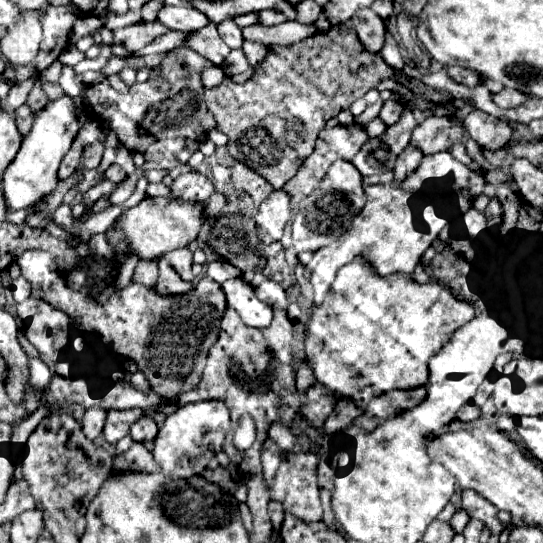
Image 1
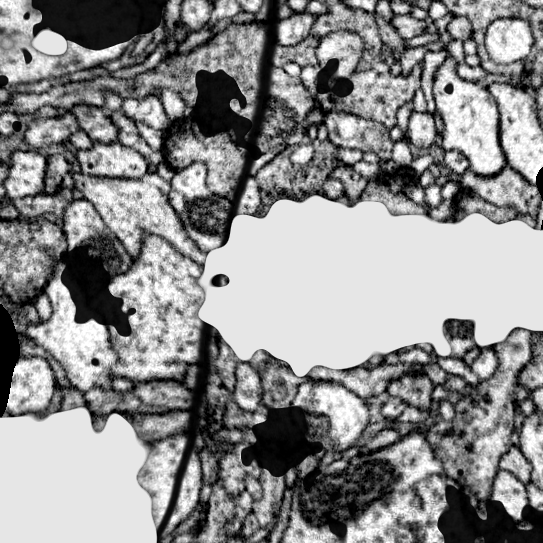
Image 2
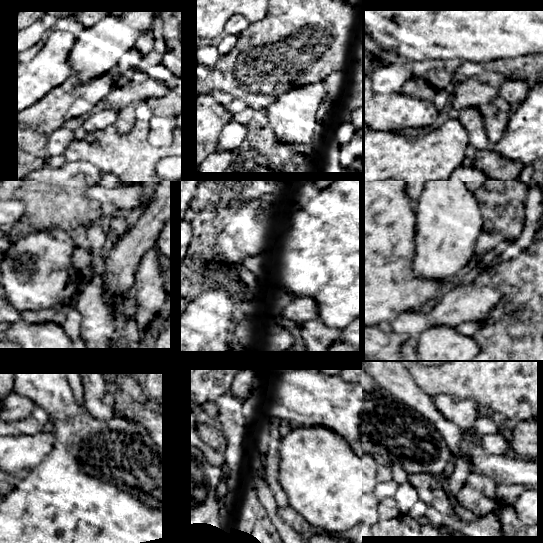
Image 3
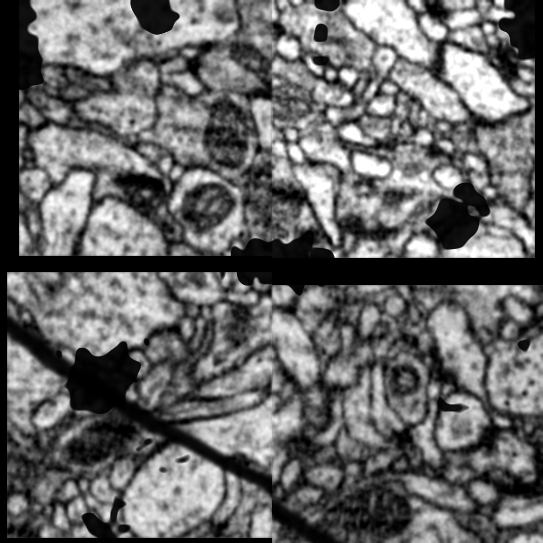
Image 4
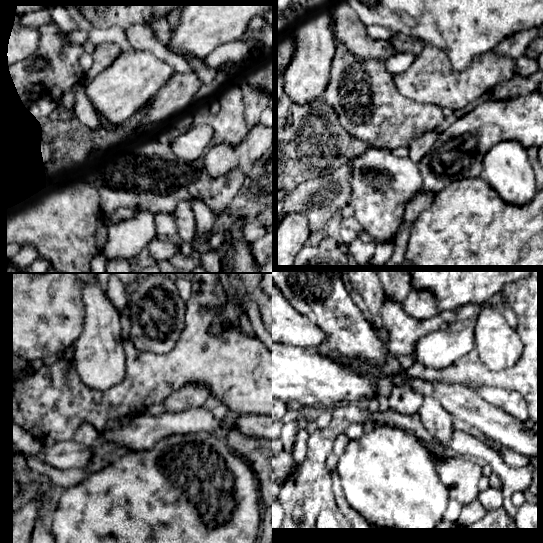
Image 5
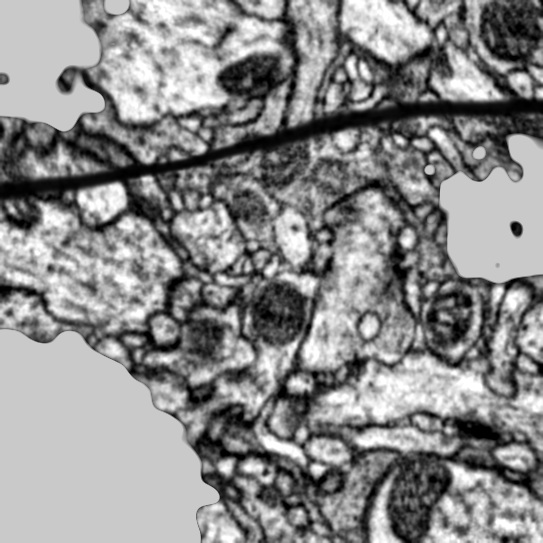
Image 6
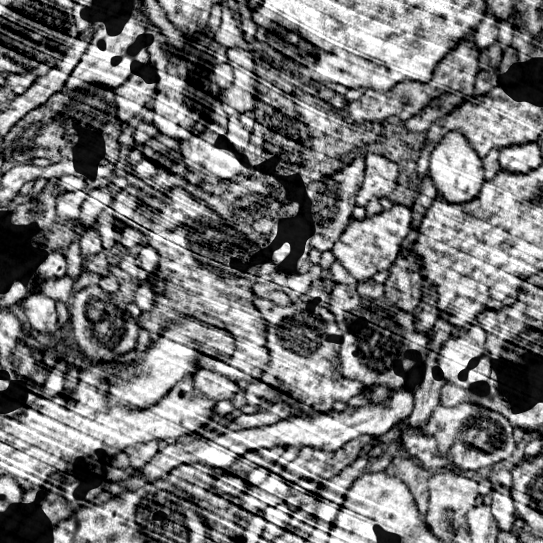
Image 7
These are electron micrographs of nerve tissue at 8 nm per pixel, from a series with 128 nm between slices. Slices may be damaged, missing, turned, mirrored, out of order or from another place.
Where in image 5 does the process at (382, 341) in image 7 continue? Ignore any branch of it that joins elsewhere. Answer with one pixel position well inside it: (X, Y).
(403, 333)

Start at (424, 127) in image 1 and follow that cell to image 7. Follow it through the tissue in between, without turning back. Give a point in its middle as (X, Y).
(489, 59)

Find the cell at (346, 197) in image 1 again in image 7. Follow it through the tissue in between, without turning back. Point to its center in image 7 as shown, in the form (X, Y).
(368, 247)

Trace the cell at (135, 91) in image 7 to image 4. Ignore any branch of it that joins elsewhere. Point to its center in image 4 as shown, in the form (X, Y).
(436, 97)

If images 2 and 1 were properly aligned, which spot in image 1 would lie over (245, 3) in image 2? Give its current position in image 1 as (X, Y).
(311, 7)

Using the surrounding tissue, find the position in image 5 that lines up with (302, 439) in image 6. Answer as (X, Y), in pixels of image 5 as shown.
(289, 397)

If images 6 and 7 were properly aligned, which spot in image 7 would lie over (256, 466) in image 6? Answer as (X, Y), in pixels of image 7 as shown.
(317, 468)

